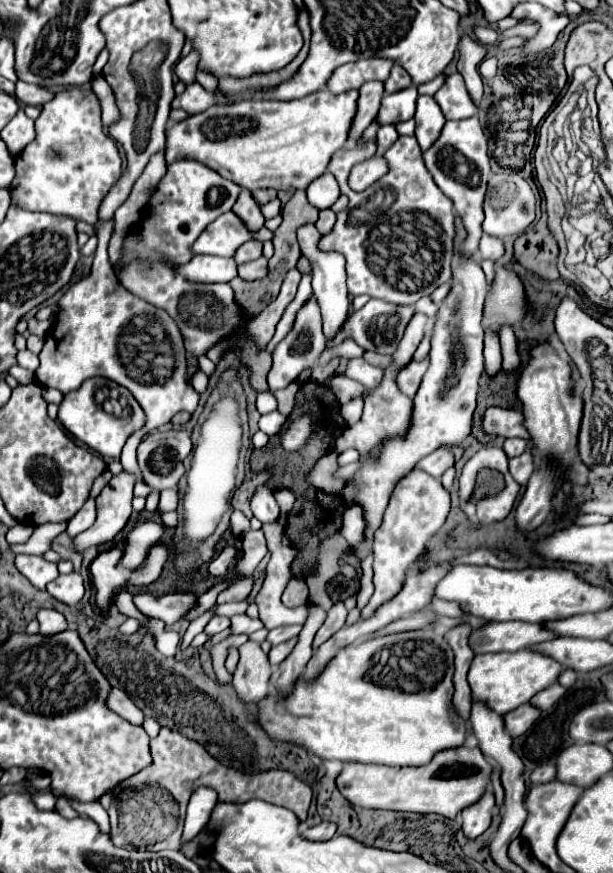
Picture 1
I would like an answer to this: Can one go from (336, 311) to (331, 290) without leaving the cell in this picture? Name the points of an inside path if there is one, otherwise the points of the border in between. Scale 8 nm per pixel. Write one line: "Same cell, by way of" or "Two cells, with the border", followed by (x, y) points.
Same cell, by way of (333, 301)

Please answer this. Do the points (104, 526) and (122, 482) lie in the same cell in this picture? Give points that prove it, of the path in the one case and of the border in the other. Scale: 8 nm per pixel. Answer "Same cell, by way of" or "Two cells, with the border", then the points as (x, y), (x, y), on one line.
Same cell, by way of (117, 519)

